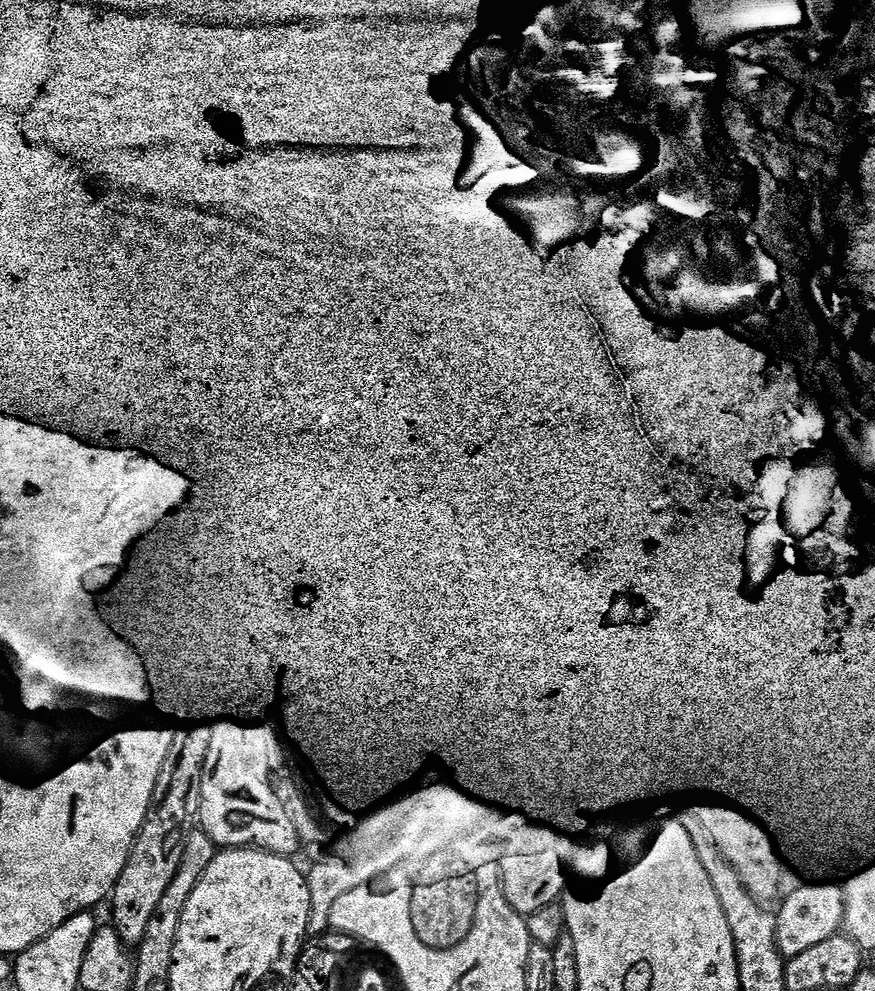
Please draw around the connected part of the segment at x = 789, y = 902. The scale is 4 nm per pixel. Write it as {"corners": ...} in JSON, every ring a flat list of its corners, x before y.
{"corners":[[808,884,805,888,800,888,789,896,787,893,783,897,779,905,780,912,775,913,775,918,778,950,785,961,798,958,806,954,806,950,814,950,816,946,822,946,841,935,846,914,844,893,843,887,834,888,830,884]]}

